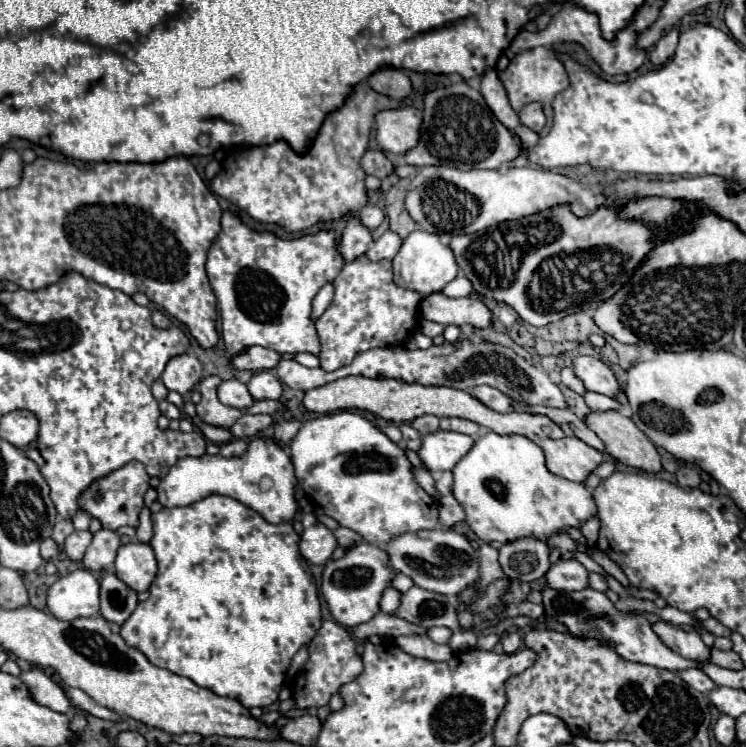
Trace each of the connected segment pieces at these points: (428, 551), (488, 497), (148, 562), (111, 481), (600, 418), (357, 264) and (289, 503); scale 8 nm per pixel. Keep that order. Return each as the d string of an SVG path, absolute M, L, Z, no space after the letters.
M430 529L430 531L414 531L402 533L386 543L388 565L394 571L408 575L414 585L442 593L442 595L456 595L466 585L472 585L480 577L480 567L476 561L476 551L472 549L470 541L456 533L454 529Z
M494 431L476 439L474 447L452 469L454 489L452 495L466 511L466 523L478 535L480 541L516 541L532 537L546 541L554 533L562 533L564 527L580 527L586 519L596 515L596 503L592 493L582 483L572 483L546 469L542 449L522 435L498 435Z
M126 543L118 549L116 575L136 593L148 591L150 583L156 577L156 557L150 545L146 543Z
M130 461L124 467L92 481L78 497L78 507L84 509L84 513L88 513L90 517L98 519L102 523L104 529L116 531L120 527L138 527L138 515L140 509L144 507L144 495L150 489L148 485L150 475L146 473L146 467L138 461Z
M592 411L586 417L586 425L604 441L606 453L612 455L618 463L624 463L628 467L634 467L634 469L640 469L640 471L646 471L646 473L662 471L660 453L656 453L654 443L634 425L632 419L620 415L618 411Z
M366 255L346 263L340 275L332 281L334 299L326 313L316 321L320 337L320 367L336 371L350 365L356 353L374 347L402 345L418 329L418 307L422 295L418 291L402 289L392 279L392 261L370 261Z
M254 439L250 441L248 451L240 457L226 459L220 455L204 455L176 461L166 477L160 479L158 501L164 507L184 507L208 495L224 495L250 507L268 523L282 523L292 521L298 509L294 499L294 485L296 477L290 457L272 439Z

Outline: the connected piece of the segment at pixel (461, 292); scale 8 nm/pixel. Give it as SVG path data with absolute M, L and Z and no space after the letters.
M462 271L458 273L458 277L454 281L450 281L442 289L442 293L448 295L448 297L468 297L472 291L474 291L474 287L472 287L472 283L466 279L466 275Z

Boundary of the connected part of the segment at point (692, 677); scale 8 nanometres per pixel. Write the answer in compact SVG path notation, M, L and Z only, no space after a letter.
M684 669L684 671L678 671L678 677L684 679L688 685L692 685L694 689L698 689L700 693L708 693L708 689L716 685L702 669Z

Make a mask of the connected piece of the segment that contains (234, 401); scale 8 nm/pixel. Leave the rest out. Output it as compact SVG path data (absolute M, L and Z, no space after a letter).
M238 379L222 381L218 385L218 399L220 399L220 403L224 403L228 407L236 407L236 409L246 409L248 405L254 403L246 385L240 383Z

